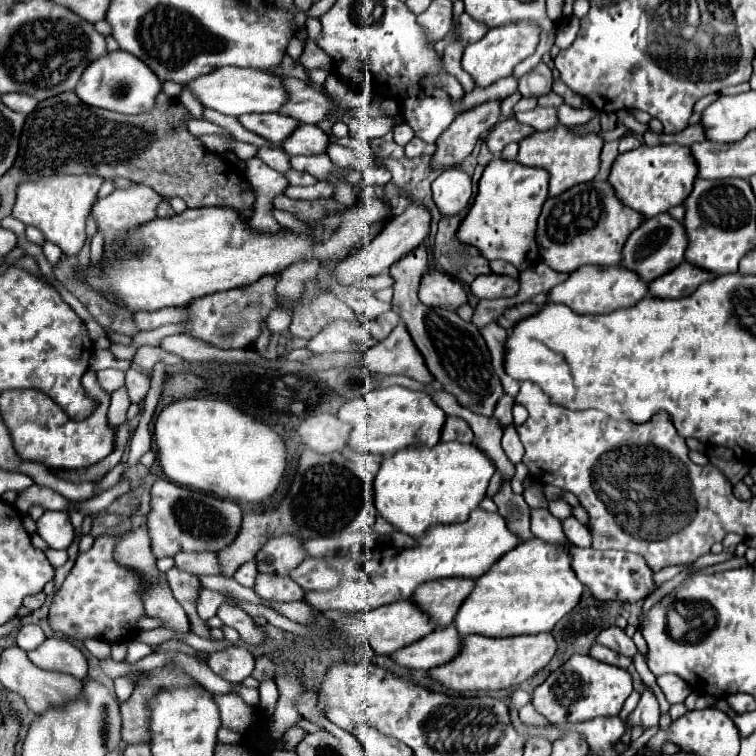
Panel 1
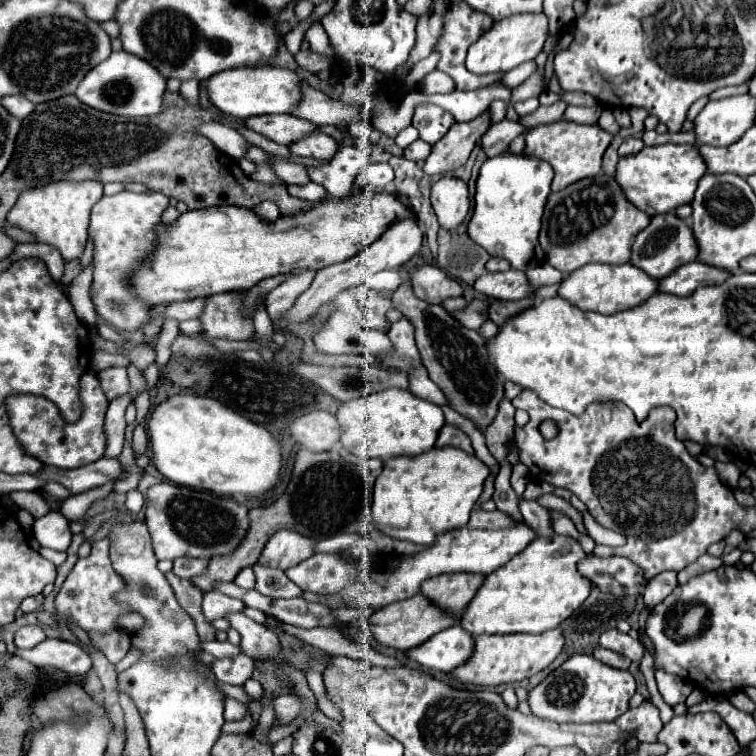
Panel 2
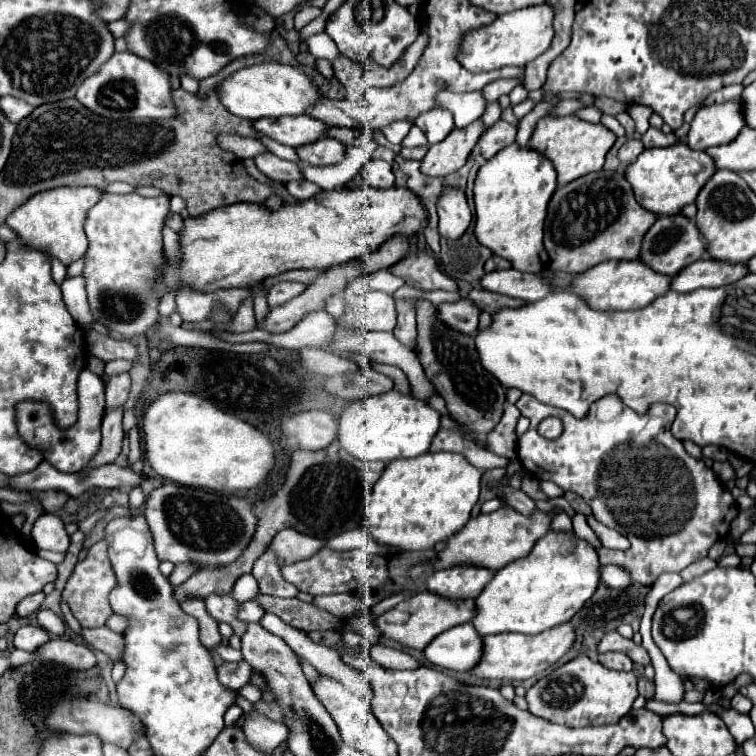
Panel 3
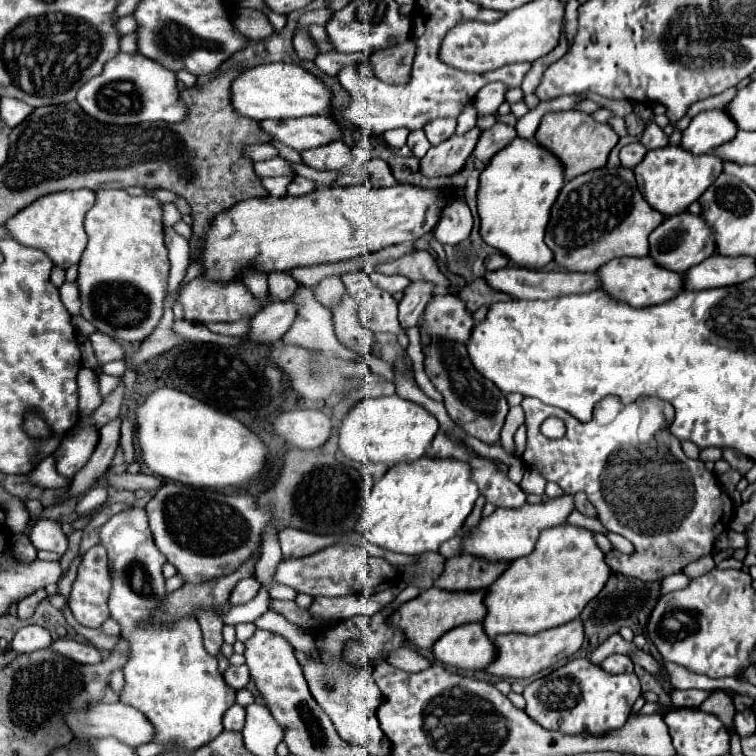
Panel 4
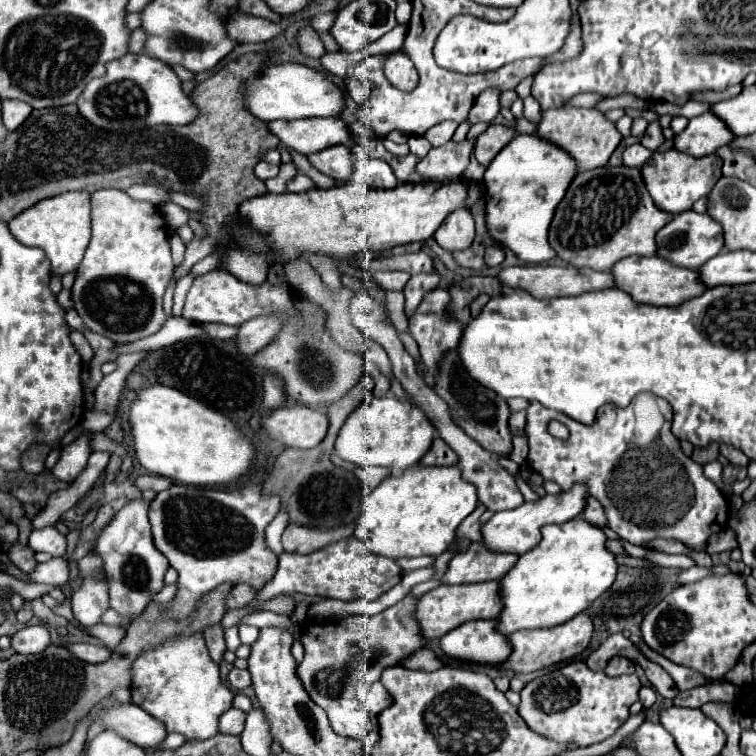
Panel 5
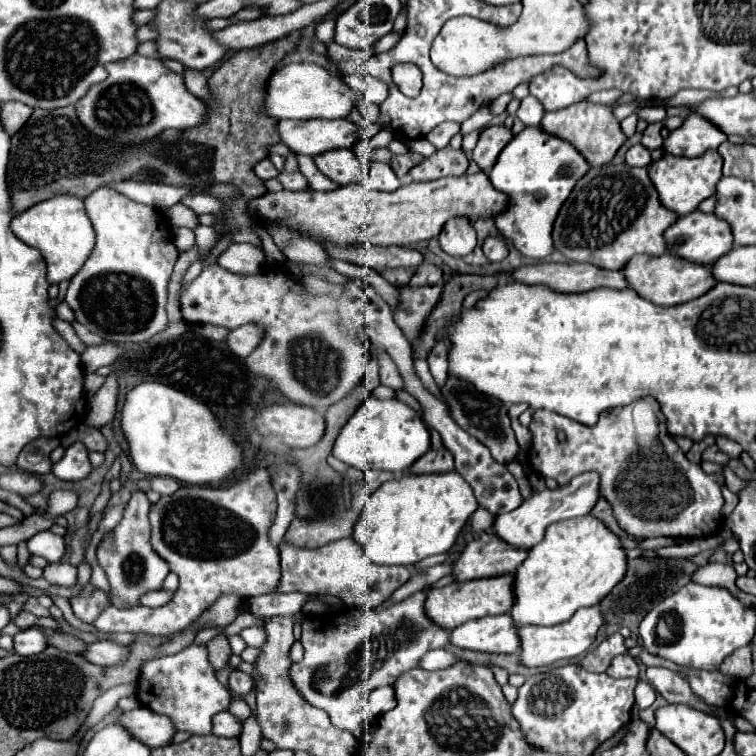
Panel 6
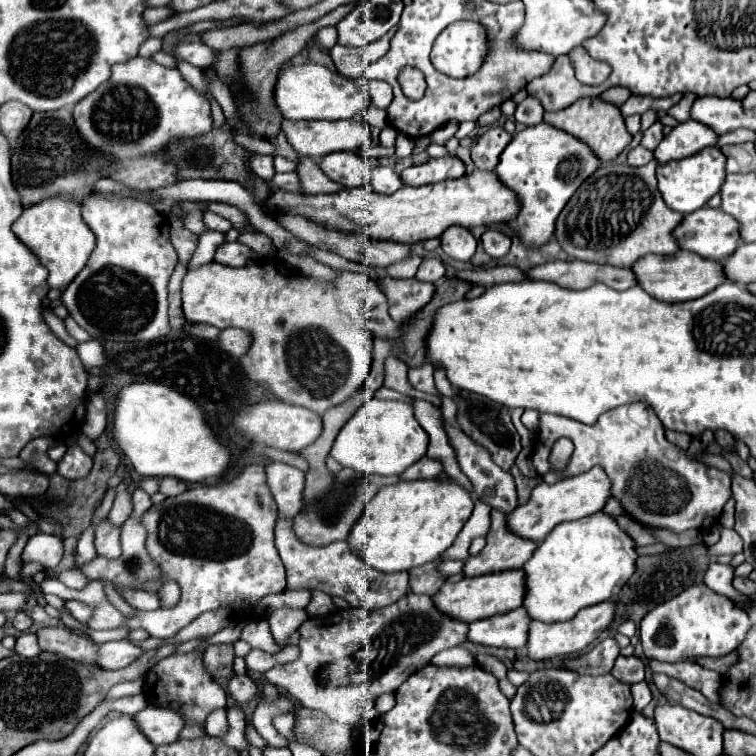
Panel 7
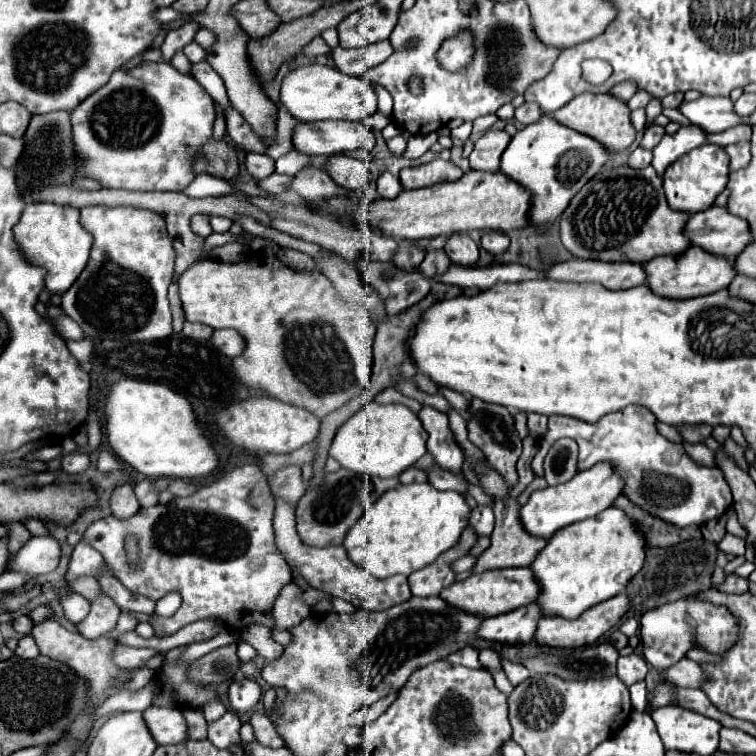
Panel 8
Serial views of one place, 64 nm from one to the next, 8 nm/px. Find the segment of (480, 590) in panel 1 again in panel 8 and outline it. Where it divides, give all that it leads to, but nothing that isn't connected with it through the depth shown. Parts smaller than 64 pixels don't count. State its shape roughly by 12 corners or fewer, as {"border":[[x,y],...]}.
{"border":[[616,506],[558,530],[530,566],[544,616],[578,618],[644,568]]}

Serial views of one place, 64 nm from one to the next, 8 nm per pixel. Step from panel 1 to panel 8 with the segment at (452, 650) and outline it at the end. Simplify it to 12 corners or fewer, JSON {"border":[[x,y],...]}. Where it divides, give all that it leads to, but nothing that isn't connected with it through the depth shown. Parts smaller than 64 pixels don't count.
{"border":[[528,604],[486,618],[480,638],[526,644],[534,638],[540,606]]}

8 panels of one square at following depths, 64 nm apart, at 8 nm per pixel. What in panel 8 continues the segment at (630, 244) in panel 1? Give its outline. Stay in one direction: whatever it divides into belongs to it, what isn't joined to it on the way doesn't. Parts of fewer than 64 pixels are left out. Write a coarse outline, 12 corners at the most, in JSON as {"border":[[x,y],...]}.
{"border":[[720,206],[692,214],[692,246],[736,258],[748,222]]}

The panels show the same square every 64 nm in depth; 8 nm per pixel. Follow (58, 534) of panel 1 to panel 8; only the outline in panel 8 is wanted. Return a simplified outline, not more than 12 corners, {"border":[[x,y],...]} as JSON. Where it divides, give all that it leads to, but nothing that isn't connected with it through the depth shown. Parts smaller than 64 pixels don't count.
{"border":[[32,536],[6,570],[30,582],[56,570],[60,544],[52,536]]}

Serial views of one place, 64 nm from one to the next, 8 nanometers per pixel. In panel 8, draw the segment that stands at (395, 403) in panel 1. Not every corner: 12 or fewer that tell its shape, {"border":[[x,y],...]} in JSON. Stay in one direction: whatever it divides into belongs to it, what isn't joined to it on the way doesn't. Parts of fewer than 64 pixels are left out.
{"border":[[372,400],[340,430],[330,456],[378,478],[426,454],[428,434],[402,404]]}

